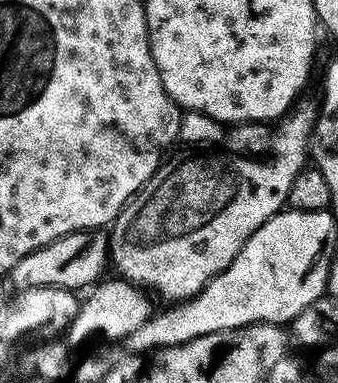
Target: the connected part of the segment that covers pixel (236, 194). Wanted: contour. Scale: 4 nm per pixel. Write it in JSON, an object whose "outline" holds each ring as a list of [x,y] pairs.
{"outline":[[[300,101],[298,105],[278,123],[275,132],[275,143],[273,144],[270,155],[264,157],[262,160],[256,160],[251,156],[233,154],[223,148],[187,148],[184,154],[172,153],[170,157],[160,162],[158,168],[153,172],[151,179],[144,184],[142,190],[135,193],[133,197],[123,205],[121,212],[116,216],[115,221],[112,222],[109,227],[109,262],[113,270],[115,266],[114,273],[120,278],[126,278],[129,282],[142,284],[148,291],[156,290],[161,297],[168,298],[166,300],[168,303],[174,304],[183,301],[185,298],[191,298],[194,294],[199,294],[203,285],[205,285],[210,278],[217,276],[225,268],[229,268],[229,264],[235,259],[237,252],[241,252],[245,240],[249,240],[249,236],[253,236],[253,232],[257,232],[257,228],[261,228],[261,224],[265,224],[274,214],[280,213],[280,211],[287,206],[289,188],[293,185],[293,179],[297,176],[297,172],[308,169],[309,155],[313,150],[312,135],[314,135],[317,130],[317,106],[316,103],[314,106],[311,102],[302,102],[303,101]]]}

